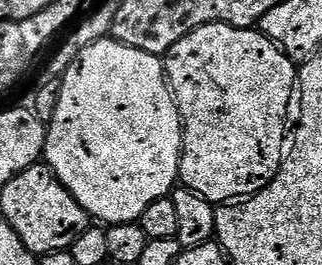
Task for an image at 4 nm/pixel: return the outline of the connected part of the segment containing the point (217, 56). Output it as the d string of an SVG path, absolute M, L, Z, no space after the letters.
M210 23L204 27L193 29L173 49L169 49L165 56L165 70L167 72L167 84L175 95L175 101L179 104L179 115L183 118L183 156L179 162L179 177L182 186L188 191L197 193L205 197L216 205L226 205L232 201L242 201L257 191L264 191L275 179L280 165L283 163L285 154L285 139L283 134L288 134L289 119L287 123L287 110L292 110L293 96L297 91L297 65L280 49L269 37L265 37L258 29L248 29L246 27L230 27L224 23Z

